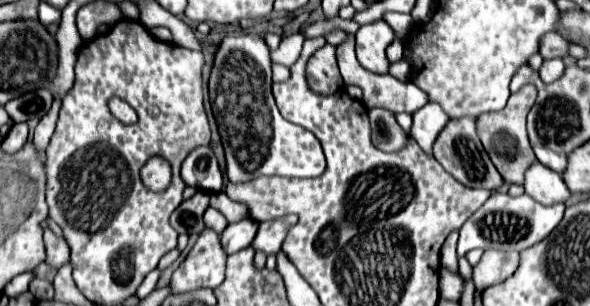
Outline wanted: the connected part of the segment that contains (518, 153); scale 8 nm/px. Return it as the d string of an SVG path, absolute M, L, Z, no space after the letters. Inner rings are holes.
M524 85L518 93L512 93L508 99L508 105L502 111L496 113L484 113L478 117L478 129L480 129L480 139L484 149L488 151L492 163L500 171L506 183L524 183L524 173L526 169L536 161L534 151L528 141L526 133L526 115L536 103L536 87L534 85Z

